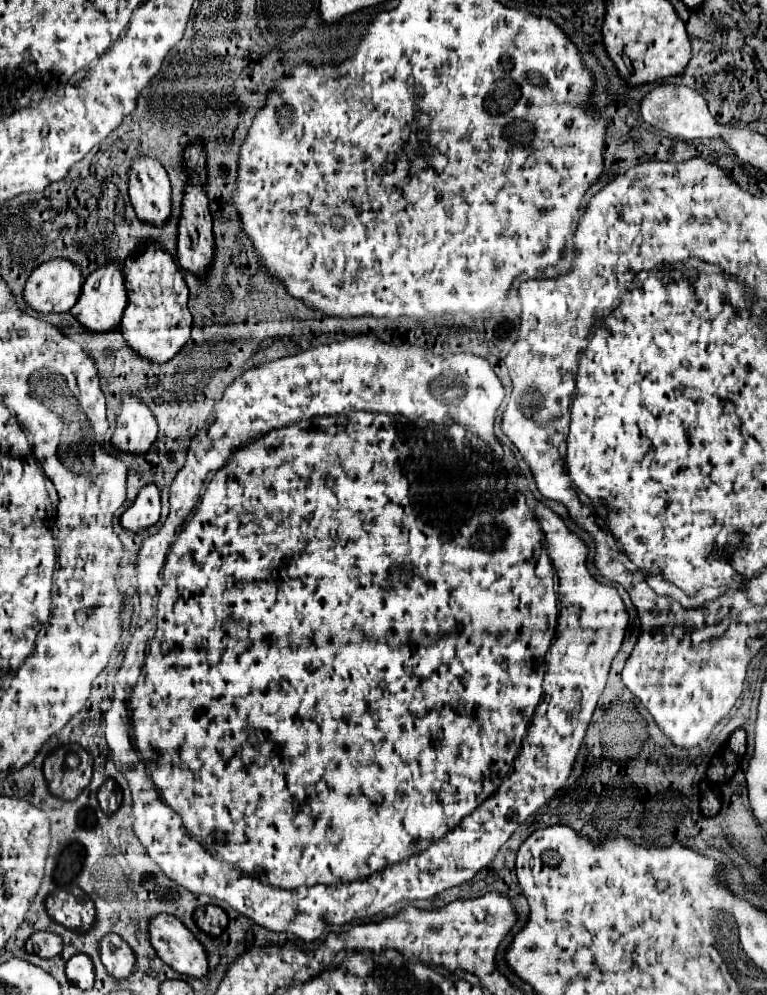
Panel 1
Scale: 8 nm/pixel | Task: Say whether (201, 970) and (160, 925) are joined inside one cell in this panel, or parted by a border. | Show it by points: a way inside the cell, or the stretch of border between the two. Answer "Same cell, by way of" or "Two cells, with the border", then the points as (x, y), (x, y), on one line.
Same cell, by way of (201, 958)

